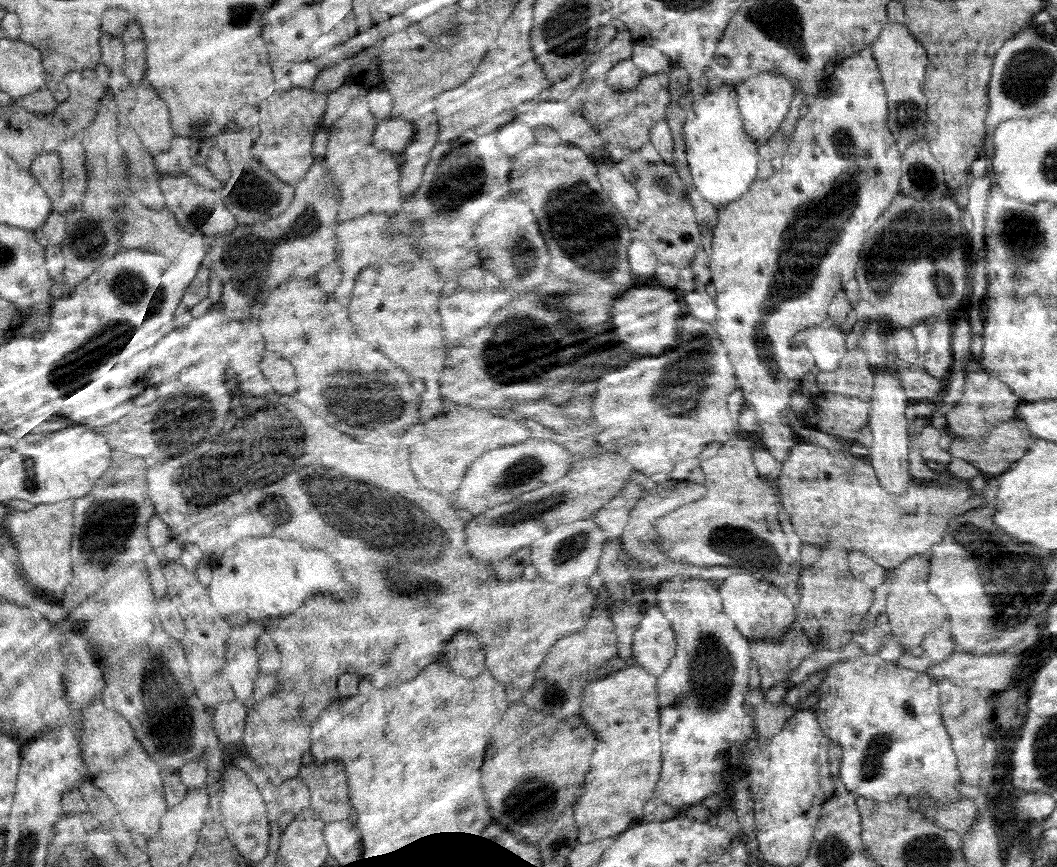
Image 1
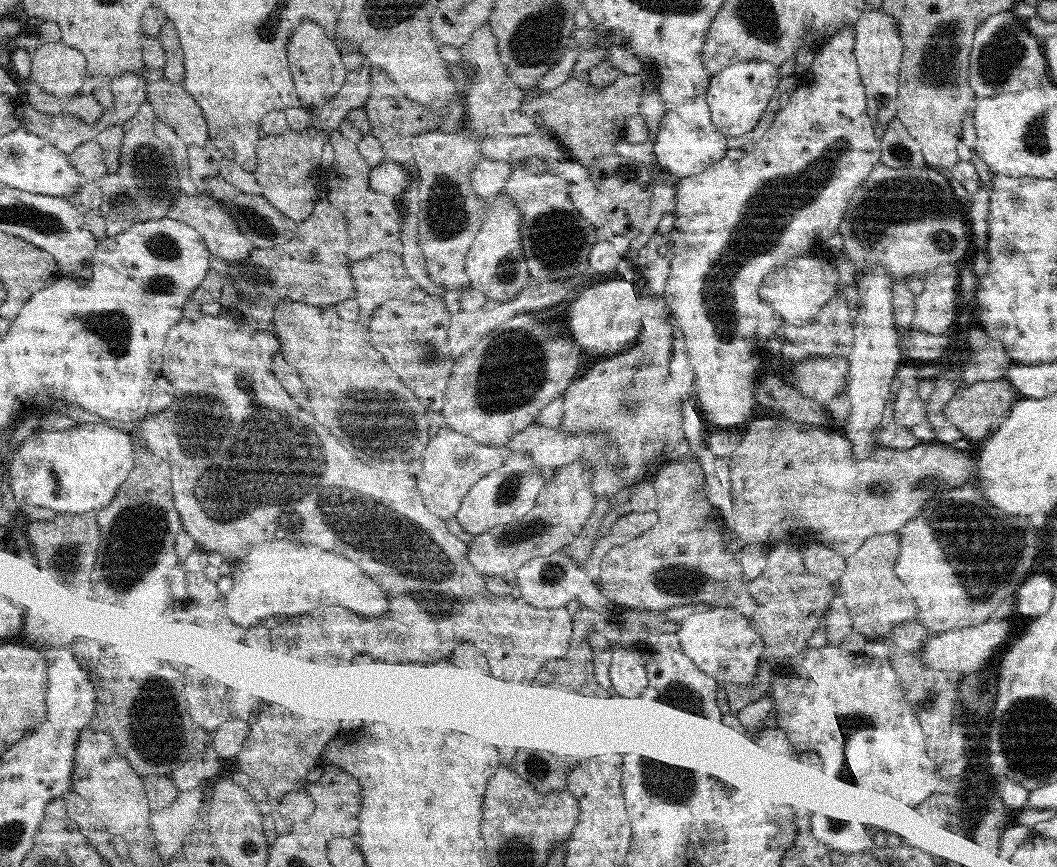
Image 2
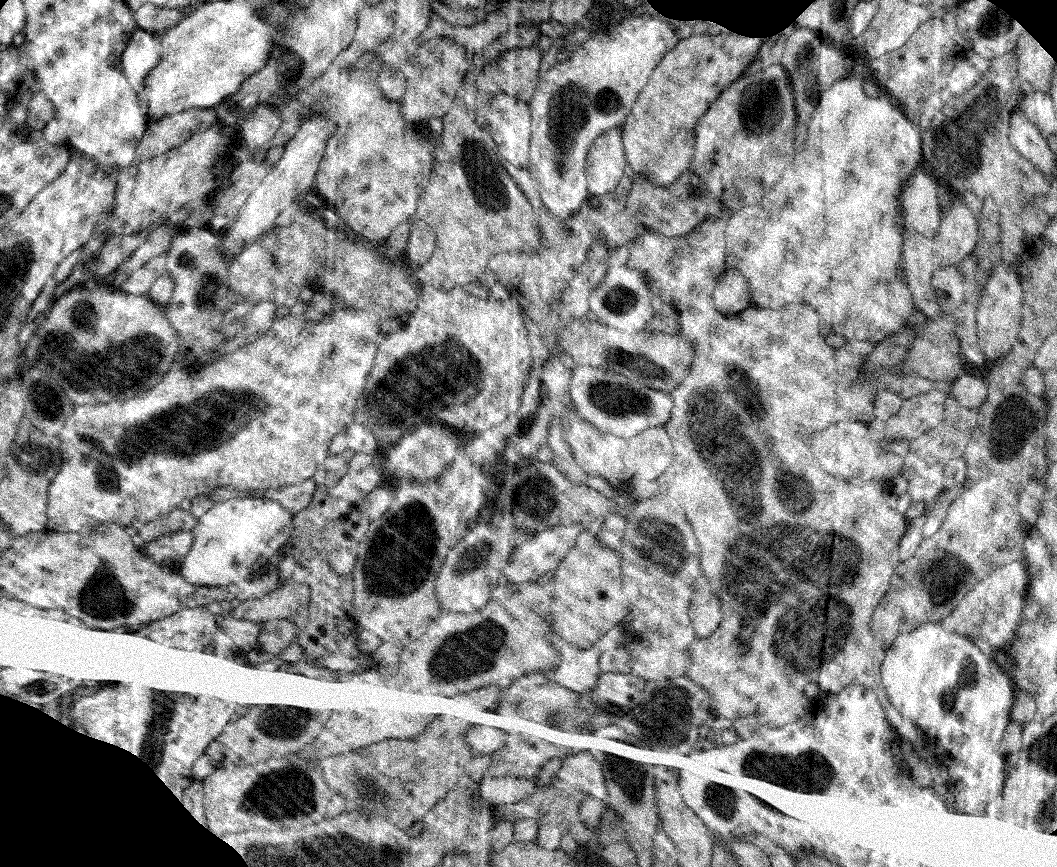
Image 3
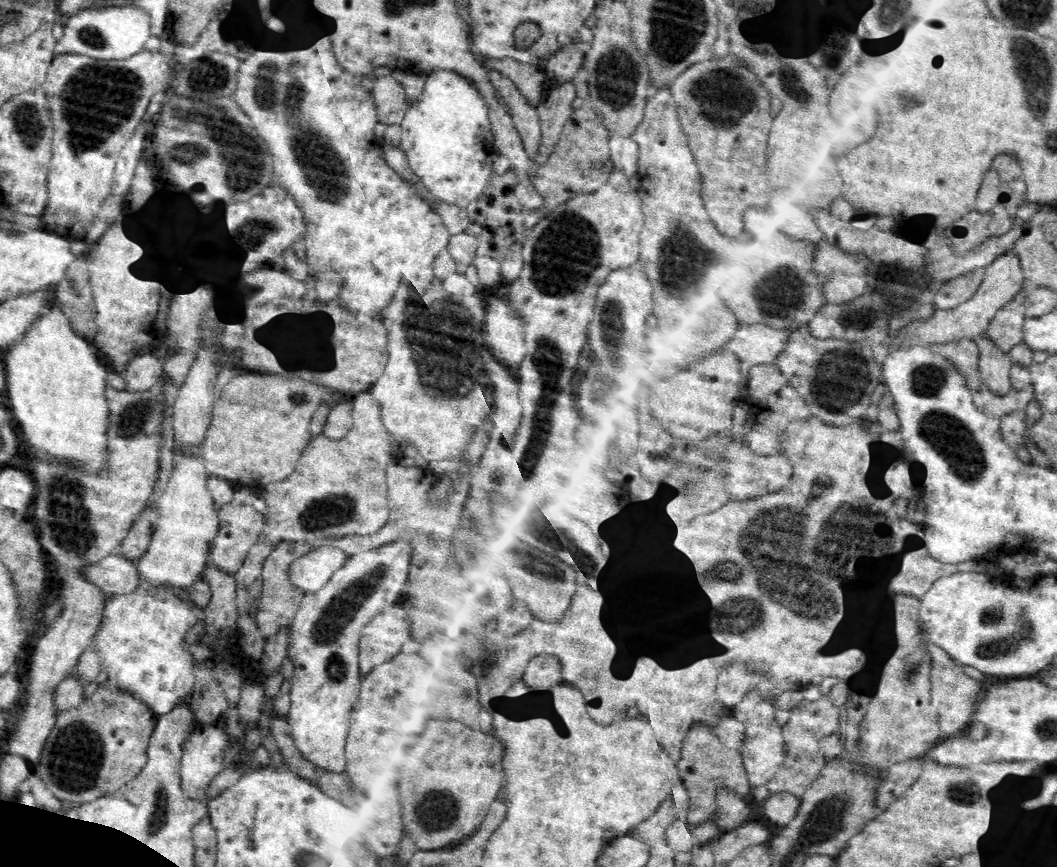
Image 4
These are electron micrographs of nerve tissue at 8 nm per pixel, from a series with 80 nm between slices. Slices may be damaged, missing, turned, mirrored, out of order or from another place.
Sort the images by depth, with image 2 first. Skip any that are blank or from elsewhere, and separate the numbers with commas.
2, 1, 3, 4

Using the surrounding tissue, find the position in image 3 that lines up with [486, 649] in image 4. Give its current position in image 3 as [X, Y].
[676, 270]

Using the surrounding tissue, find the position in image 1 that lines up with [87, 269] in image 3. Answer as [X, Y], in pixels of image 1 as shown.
[964, 322]

